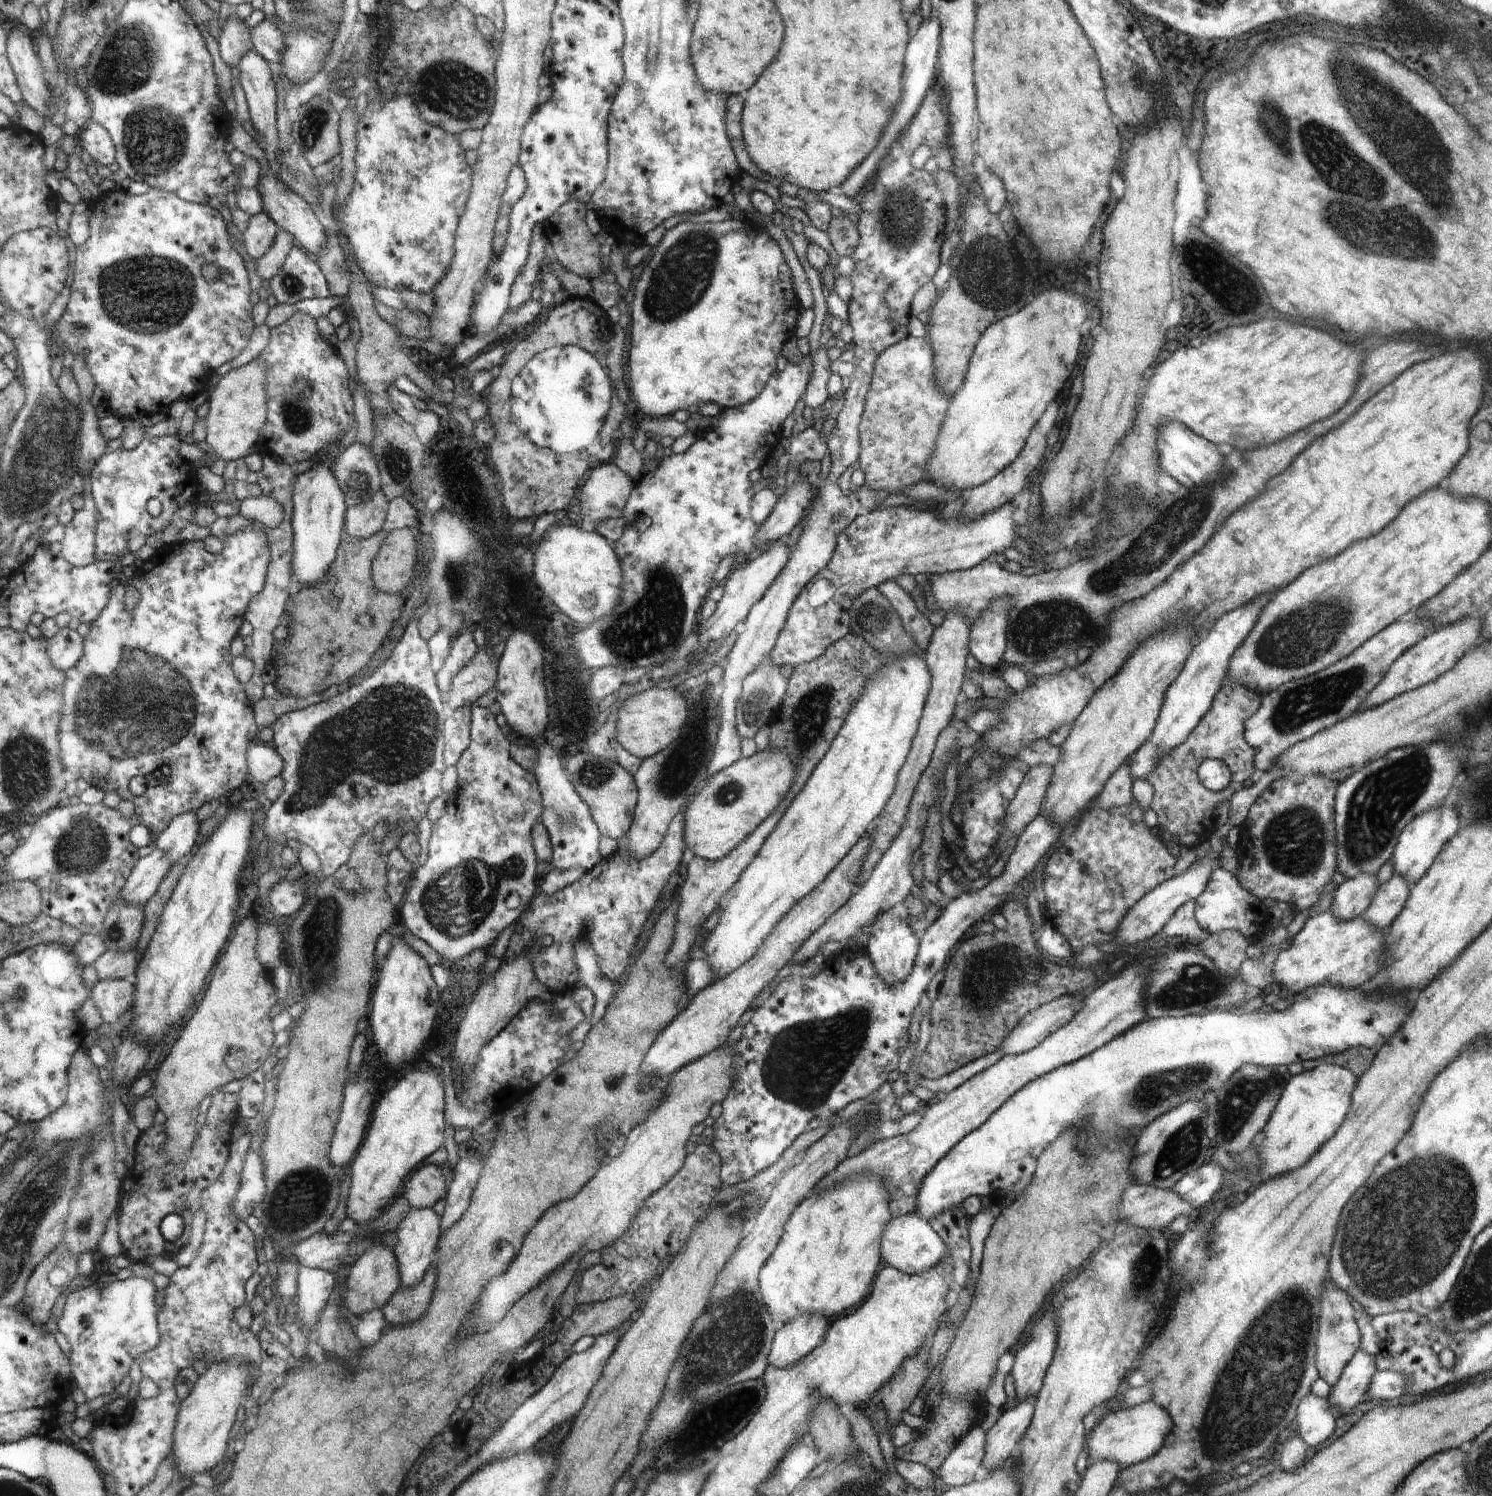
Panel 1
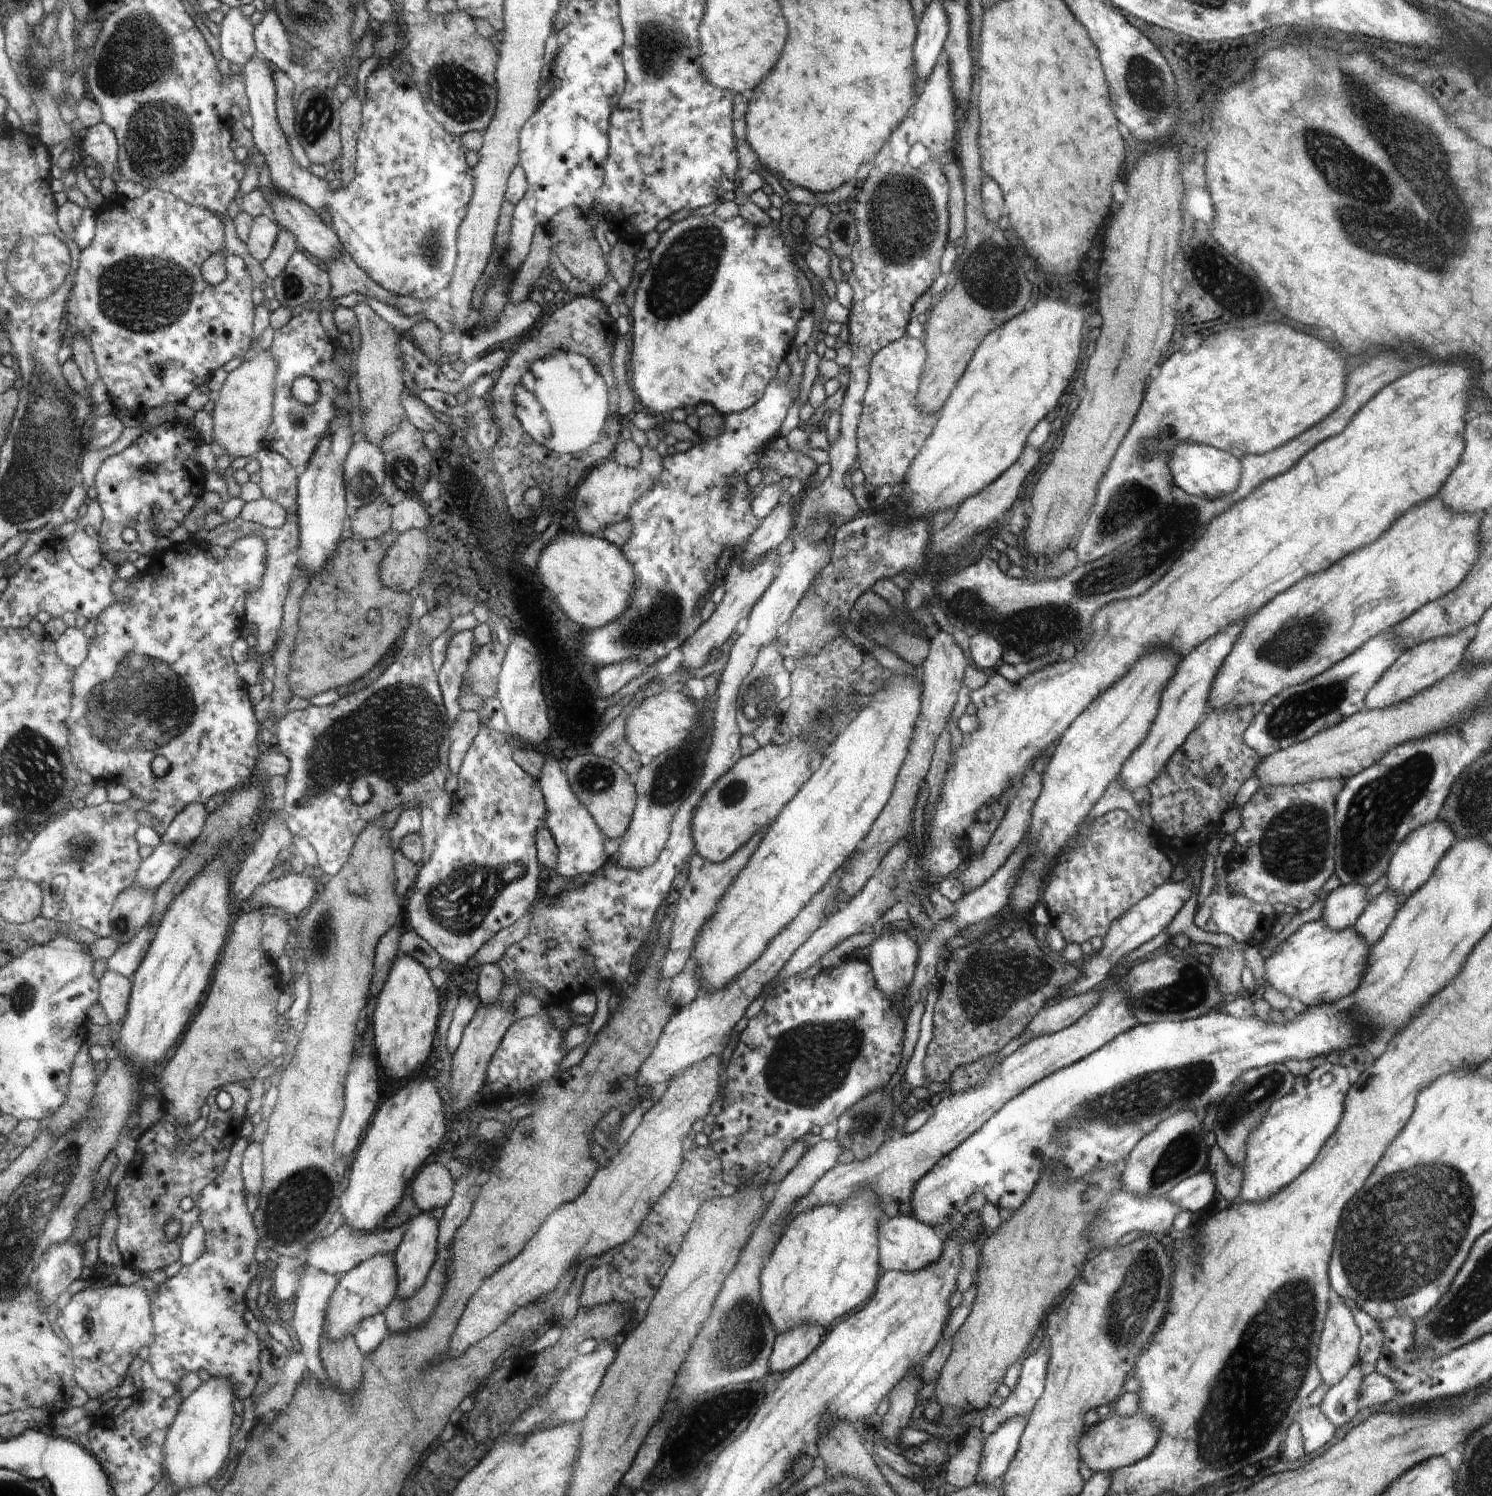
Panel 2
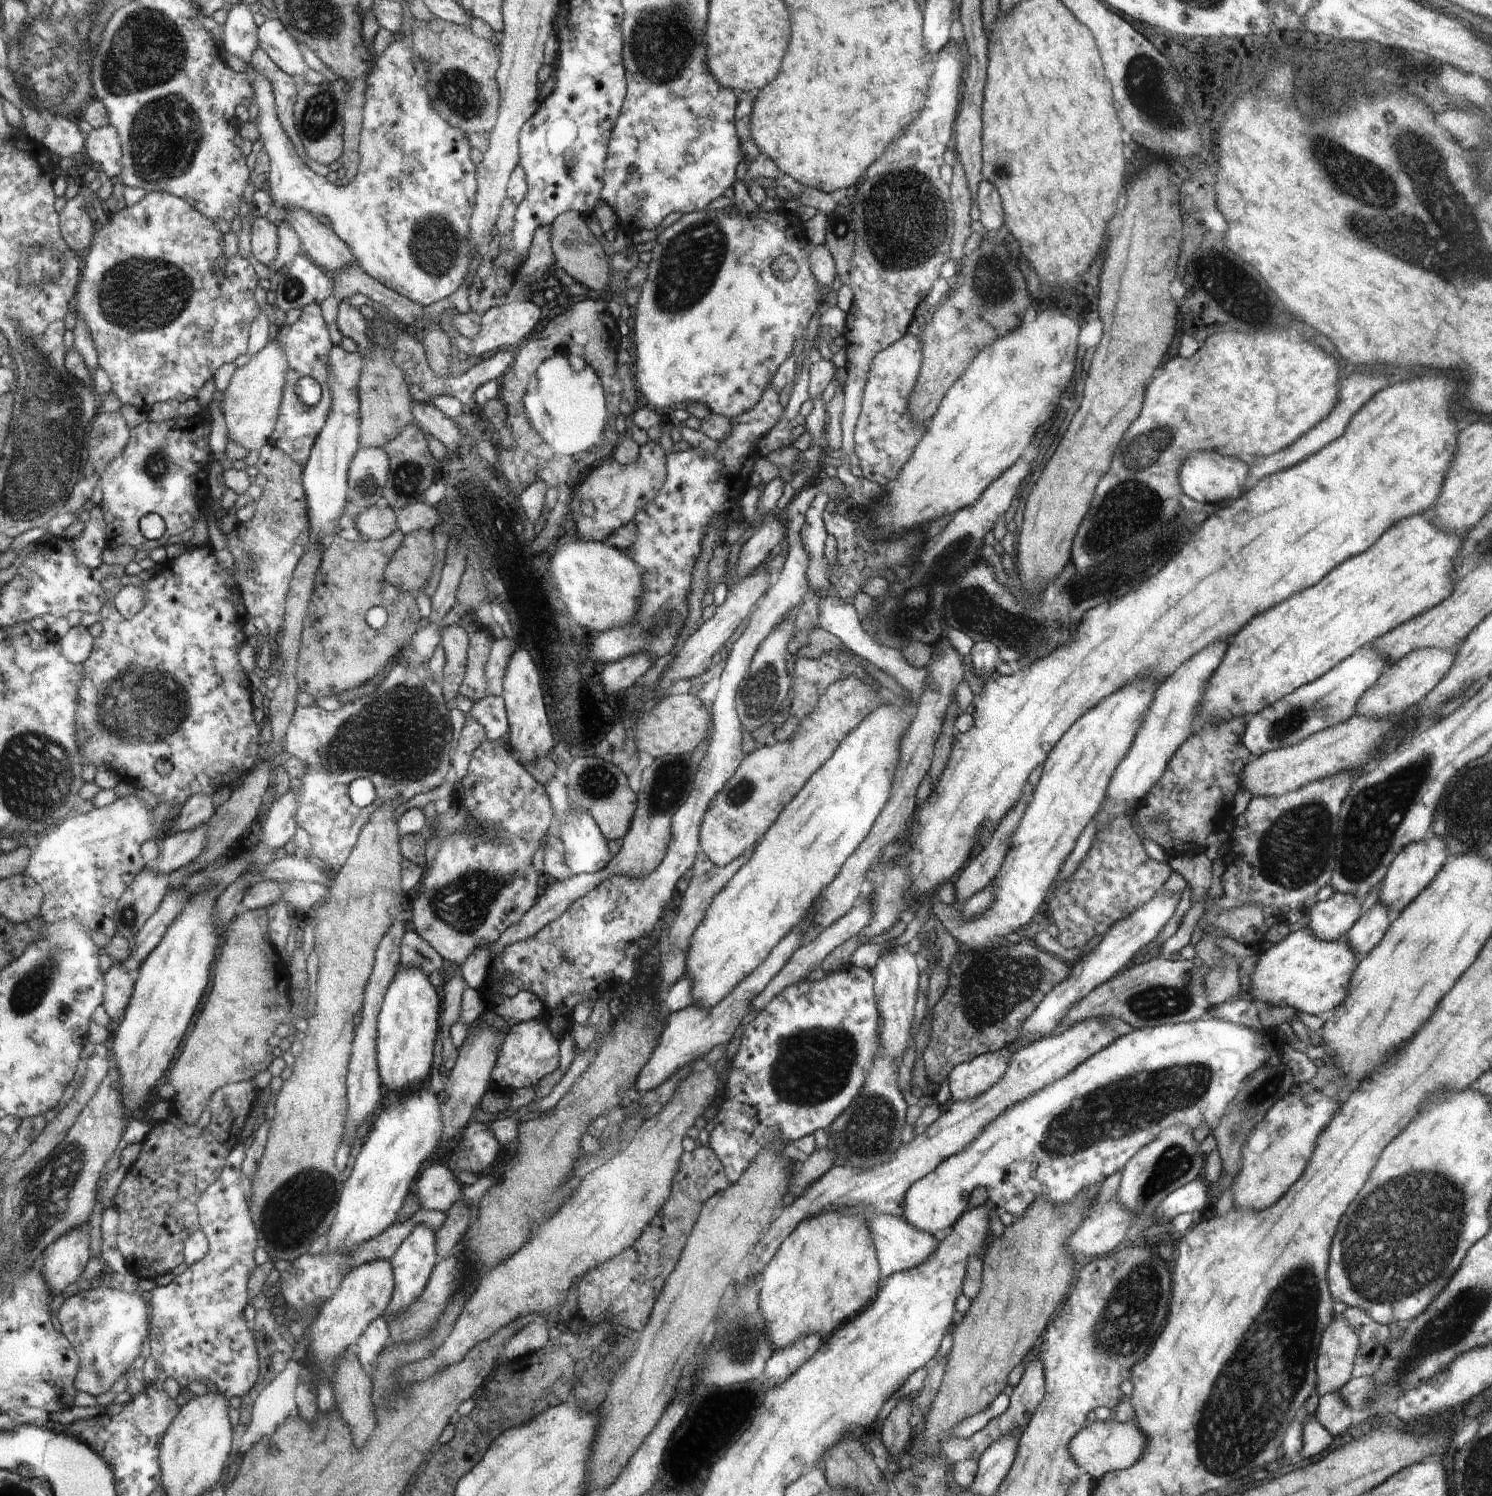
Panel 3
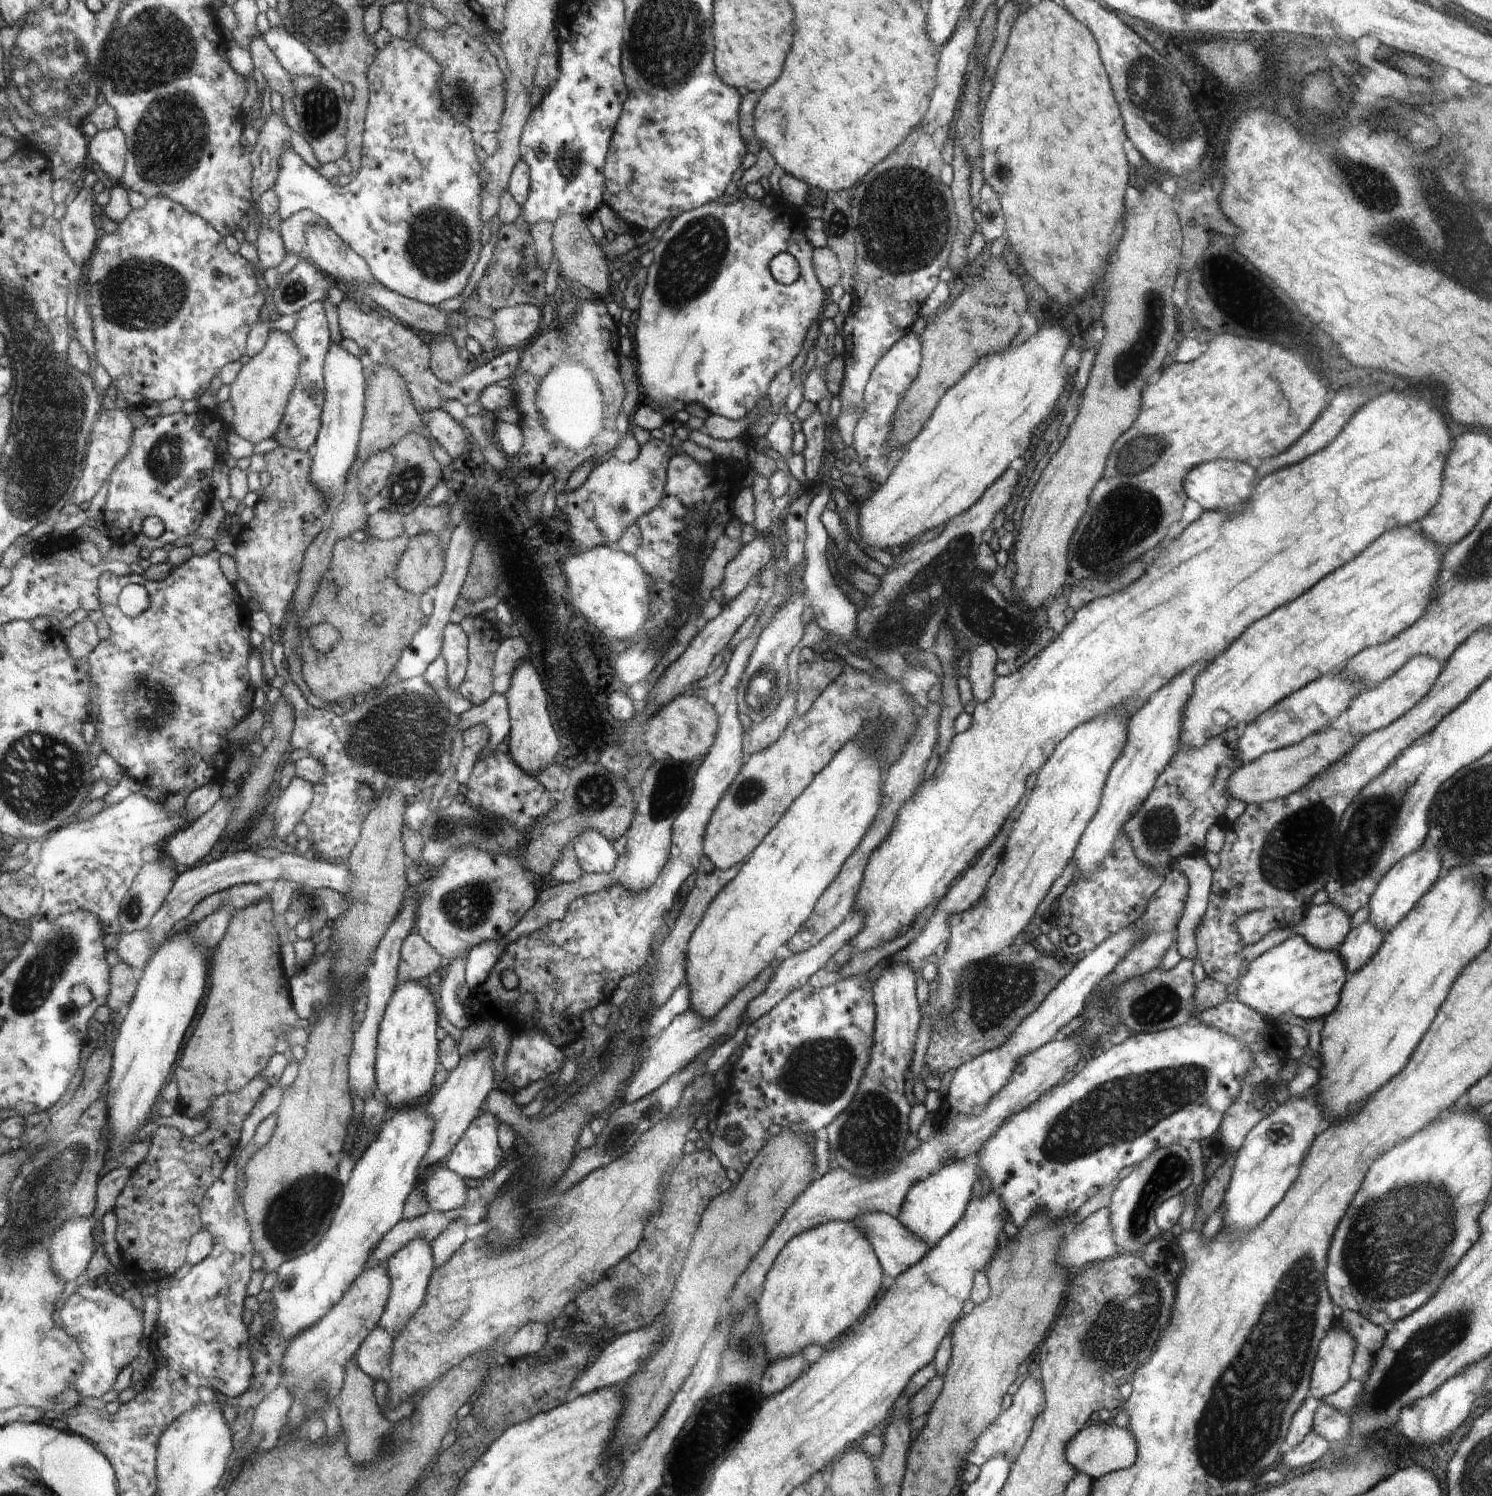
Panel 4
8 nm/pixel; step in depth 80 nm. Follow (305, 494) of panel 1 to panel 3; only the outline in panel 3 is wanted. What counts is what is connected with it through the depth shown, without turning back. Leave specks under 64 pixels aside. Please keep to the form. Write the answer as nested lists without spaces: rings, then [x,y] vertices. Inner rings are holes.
[[[340,346],[338,350],[334,350],[334,418],[330,418],[326,434],[322,434],[322,438],[317,438],[318,446],[313,446],[309,460],[304,464],[304,476],[301,481],[305,485],[306,498],[309,500],[311,538],[312,542],[321,545],[325,544],[338,526],[348,498],[348,466],[360,448],[362,361],[358,352],[348,354]]]

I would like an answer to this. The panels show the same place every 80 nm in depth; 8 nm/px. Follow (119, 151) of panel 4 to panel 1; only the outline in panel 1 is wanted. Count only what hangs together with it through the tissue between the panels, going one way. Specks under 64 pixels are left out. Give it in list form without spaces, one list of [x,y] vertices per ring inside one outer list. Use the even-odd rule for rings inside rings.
[[[90,122],[81,134],[81,142],[84,149],[99,163],[108,167],[117,161],[117,143],[106,126]]]

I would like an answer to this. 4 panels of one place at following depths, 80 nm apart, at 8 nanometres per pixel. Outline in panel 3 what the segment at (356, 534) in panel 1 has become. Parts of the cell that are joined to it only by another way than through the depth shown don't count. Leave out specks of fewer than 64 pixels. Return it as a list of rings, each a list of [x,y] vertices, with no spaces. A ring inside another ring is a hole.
[[[376,506],[365,509],[363,514],[357,515],[355,528],[360,532],[362,538],[384,540],[396,529],[397,512],[392,507],[377,508]]]

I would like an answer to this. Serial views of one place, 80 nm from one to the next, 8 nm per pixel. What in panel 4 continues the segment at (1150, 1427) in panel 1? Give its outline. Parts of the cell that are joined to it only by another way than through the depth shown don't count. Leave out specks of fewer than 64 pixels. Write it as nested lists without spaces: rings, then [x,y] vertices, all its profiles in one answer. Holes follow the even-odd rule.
[[[1112,1422],[1091,1423],[1066,1445],[1066,1460],[1076,1469],[1087,1474],[1092,1480],[1105,1474],[1129,1469],[1136,1464],[1140,1447],[1134,1434],[1127,1429],[1117,1427]]]

